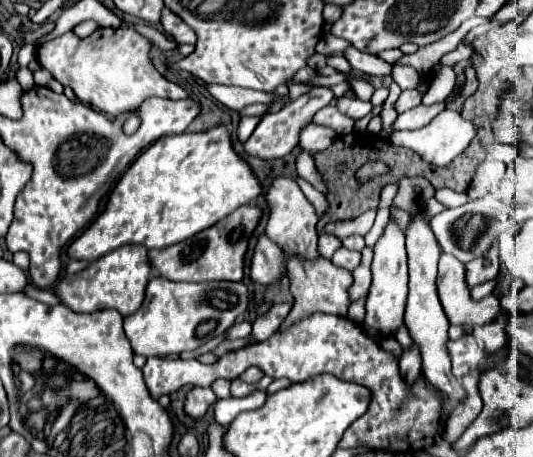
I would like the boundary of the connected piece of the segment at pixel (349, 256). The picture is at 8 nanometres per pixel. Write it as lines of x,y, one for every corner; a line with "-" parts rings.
338,249
332,257
332,263
338,267
344,267
348,271
354,271
360,265
360,253
358,251
348,251
348,249

